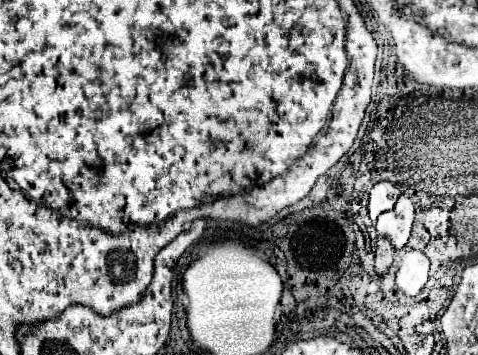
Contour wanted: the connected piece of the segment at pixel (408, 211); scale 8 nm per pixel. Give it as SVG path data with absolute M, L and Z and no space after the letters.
M400 194L396 206L376 220L376 232L390 240L394 250L402 250L410 238L414 222L414 204L406 194Z

